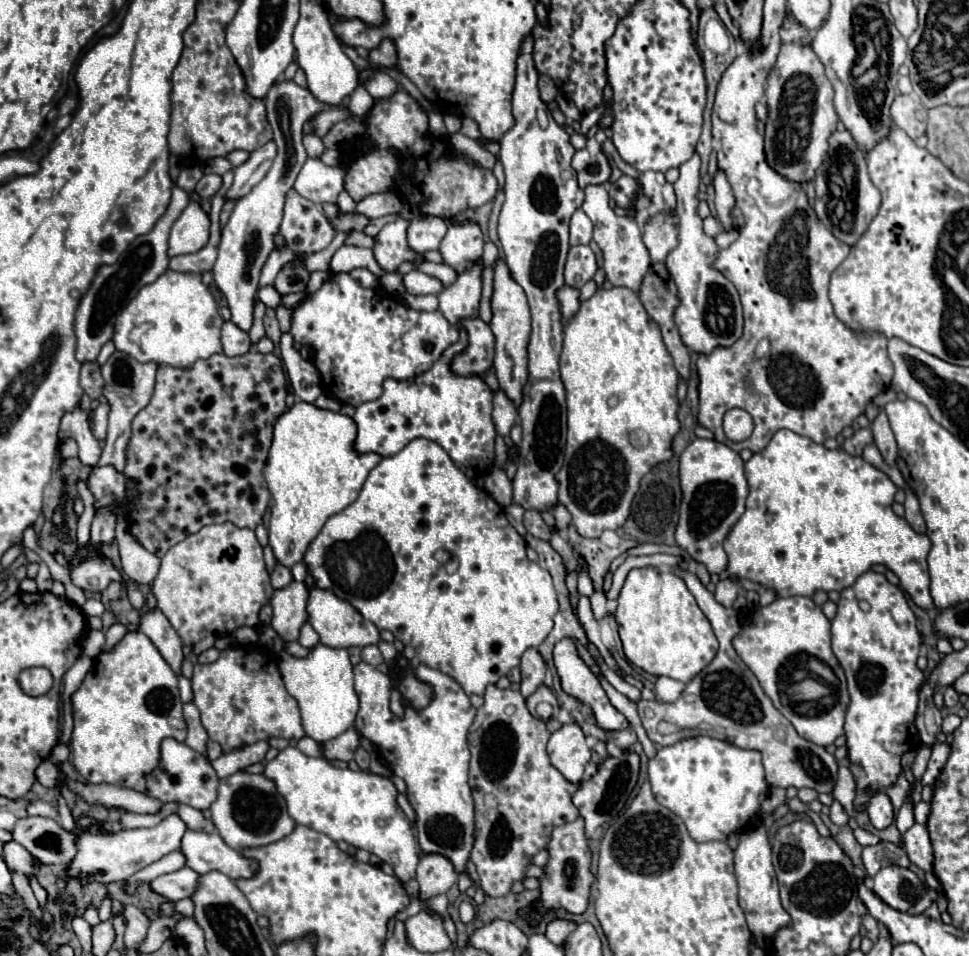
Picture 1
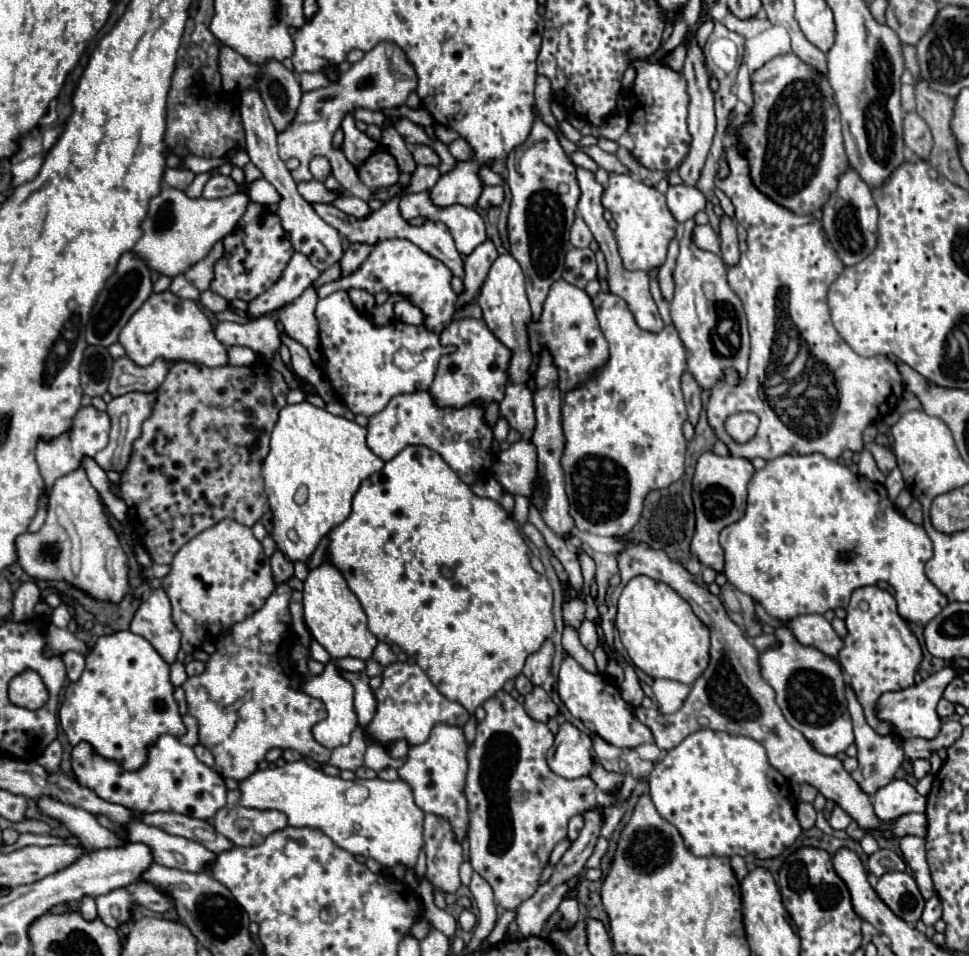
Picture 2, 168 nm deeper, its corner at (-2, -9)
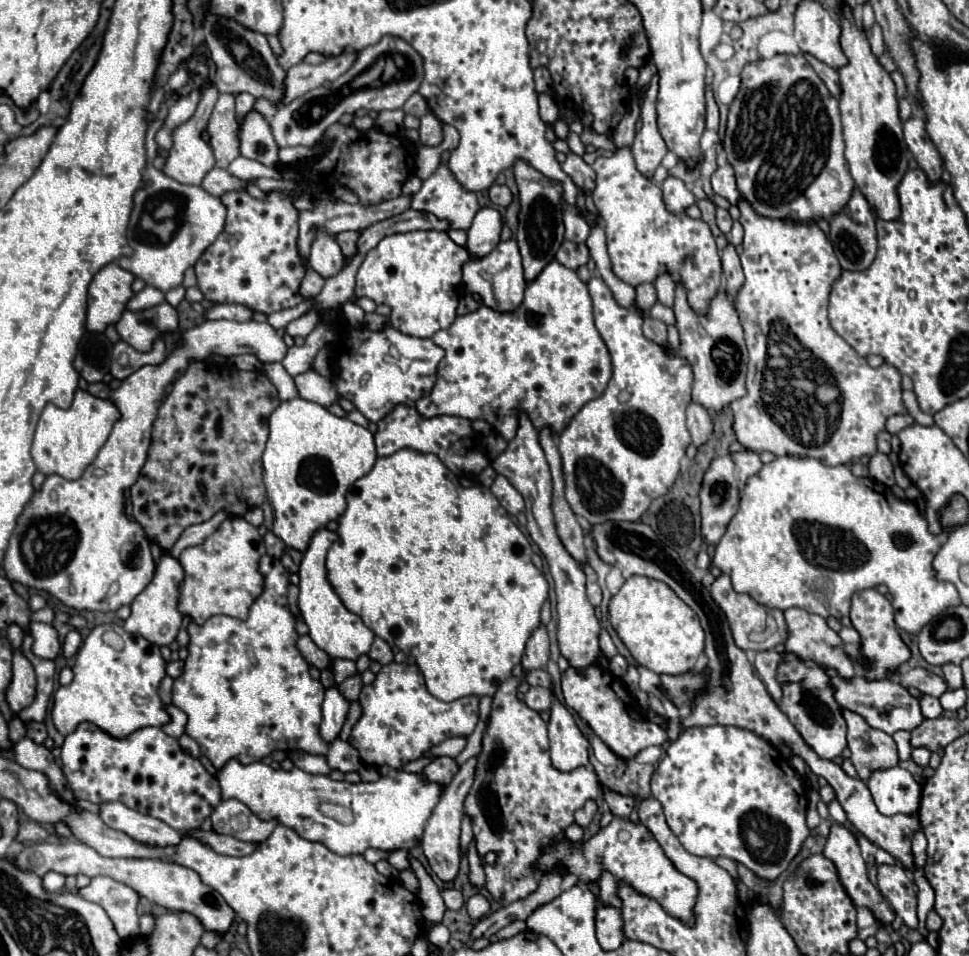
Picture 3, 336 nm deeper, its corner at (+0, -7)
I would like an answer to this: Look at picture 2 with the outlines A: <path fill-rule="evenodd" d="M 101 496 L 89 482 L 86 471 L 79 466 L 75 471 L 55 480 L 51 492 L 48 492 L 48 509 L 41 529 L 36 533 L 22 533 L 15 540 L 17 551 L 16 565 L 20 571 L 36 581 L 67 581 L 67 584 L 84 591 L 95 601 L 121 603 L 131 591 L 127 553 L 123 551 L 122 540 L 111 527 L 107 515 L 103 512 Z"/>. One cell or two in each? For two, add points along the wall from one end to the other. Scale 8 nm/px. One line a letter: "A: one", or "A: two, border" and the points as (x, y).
A: one

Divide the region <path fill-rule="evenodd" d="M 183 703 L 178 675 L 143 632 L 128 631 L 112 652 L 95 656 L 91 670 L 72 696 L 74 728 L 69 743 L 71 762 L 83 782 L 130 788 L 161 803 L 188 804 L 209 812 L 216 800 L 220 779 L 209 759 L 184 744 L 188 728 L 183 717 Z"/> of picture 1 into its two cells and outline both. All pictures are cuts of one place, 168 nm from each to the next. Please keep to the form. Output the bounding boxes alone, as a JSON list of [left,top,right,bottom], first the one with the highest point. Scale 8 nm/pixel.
[[69,631,187,795],[147,738,219,813]]

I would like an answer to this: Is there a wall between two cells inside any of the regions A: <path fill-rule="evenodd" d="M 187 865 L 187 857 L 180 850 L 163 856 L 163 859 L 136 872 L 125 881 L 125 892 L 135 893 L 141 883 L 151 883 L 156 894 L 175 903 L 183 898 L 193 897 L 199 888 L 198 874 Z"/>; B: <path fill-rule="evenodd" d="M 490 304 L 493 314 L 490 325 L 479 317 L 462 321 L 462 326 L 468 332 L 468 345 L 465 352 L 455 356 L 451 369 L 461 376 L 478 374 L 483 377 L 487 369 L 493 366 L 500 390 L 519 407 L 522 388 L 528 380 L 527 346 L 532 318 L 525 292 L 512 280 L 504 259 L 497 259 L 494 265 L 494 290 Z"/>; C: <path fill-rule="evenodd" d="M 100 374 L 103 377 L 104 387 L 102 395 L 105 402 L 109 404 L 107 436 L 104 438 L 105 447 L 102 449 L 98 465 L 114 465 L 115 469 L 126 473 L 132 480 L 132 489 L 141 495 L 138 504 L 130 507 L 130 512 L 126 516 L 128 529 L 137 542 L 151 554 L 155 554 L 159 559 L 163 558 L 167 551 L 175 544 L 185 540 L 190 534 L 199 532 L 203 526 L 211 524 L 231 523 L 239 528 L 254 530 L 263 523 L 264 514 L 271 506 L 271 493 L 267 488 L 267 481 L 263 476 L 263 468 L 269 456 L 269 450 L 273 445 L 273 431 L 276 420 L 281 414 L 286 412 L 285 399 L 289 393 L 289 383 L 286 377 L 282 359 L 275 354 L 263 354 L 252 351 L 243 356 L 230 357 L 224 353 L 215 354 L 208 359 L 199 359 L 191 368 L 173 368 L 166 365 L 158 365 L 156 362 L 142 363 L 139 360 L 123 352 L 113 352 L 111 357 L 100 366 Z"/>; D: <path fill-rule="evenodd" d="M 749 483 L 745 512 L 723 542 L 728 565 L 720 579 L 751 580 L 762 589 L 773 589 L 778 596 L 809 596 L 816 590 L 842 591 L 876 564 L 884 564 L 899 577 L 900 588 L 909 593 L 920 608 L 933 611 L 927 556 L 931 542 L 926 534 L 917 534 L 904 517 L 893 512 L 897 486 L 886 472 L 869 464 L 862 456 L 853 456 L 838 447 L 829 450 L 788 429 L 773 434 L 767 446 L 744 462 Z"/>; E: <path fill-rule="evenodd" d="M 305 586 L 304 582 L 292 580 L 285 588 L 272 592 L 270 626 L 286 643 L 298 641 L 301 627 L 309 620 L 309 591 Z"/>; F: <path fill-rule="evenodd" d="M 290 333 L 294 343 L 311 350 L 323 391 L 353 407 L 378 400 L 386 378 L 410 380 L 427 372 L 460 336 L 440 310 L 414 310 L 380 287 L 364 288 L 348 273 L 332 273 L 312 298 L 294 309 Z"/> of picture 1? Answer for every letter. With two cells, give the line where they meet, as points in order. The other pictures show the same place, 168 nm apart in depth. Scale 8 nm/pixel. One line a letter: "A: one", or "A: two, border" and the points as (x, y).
A: two, border (185, 866), (175, 871), (163, 873), (150, 882)
B: two, border (490, 325), (494, 338), (492, 365)
C: two, border (158, 365), (152, 396), (131, 420), (131, 432), (122, 470)
D: one
E: one
F: one

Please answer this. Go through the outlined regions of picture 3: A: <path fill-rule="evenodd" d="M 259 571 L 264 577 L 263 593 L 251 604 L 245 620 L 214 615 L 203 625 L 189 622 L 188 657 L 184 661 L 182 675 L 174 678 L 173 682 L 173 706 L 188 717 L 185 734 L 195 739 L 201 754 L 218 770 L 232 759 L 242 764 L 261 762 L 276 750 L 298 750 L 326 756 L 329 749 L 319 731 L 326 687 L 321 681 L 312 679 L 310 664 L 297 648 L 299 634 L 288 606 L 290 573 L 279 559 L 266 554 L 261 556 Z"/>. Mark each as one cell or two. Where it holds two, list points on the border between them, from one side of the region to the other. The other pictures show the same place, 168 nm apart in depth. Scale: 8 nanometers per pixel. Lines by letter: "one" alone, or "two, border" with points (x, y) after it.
A: one

